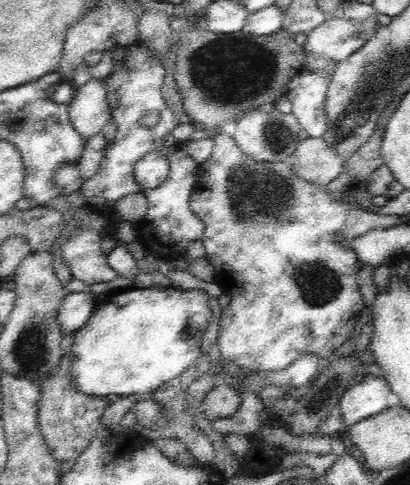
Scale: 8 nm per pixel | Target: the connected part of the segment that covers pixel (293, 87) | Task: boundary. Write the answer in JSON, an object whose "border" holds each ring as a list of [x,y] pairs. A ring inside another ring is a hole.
{"border":[[[302,69],[287,84],[285,96],[290,102],[290,112],[297,118],[302,135],[323,138],[327,120],[324,100],[329,87],[328,73]]]}

